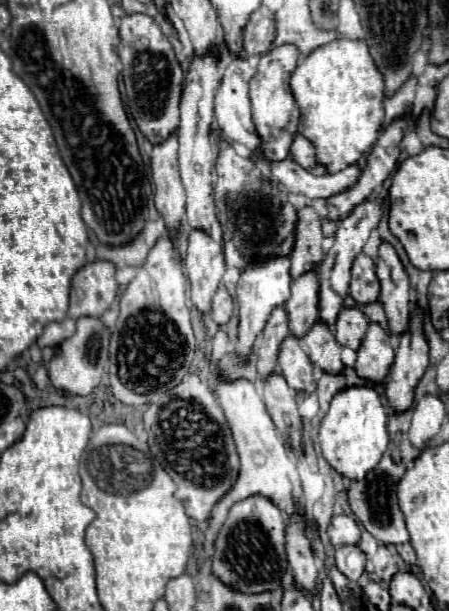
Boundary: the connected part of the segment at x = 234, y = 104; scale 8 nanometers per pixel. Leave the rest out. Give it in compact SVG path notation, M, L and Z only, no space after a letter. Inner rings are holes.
M232 59L230 65L224 71L218 95L214 99L214 113L216 113L216 123L222 131L222 137L228 139L230 143L240 143L244 145L248 151L262 151L262 141L260 135L256 133L256 127L252 123L252 115L250 115L250 97L248 97L248 81L254 77L256 69L252 67L250 61L246 59Z

